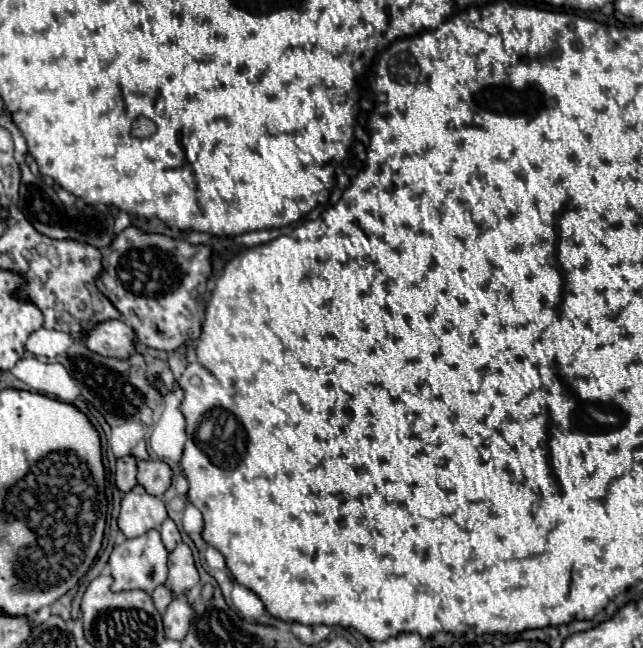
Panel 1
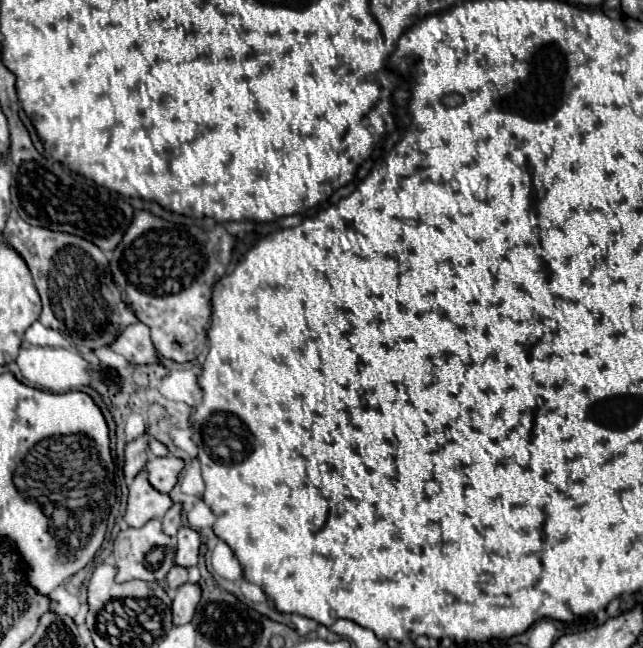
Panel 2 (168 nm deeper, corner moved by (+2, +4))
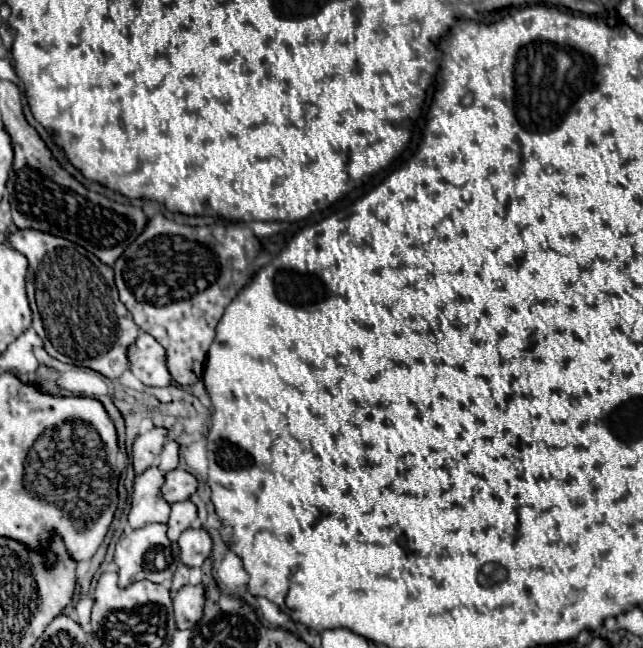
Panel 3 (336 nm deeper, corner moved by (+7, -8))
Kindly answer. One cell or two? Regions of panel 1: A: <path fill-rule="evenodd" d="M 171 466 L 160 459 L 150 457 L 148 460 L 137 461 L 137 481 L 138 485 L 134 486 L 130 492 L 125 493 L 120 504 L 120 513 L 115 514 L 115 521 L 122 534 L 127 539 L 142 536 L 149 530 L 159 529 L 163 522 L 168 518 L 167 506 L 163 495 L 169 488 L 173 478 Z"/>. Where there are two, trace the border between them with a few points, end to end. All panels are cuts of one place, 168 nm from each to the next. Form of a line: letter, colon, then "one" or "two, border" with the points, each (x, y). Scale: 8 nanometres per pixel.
A: two, border (138, 485), (141, 485), (152, 495), (162, 498)

